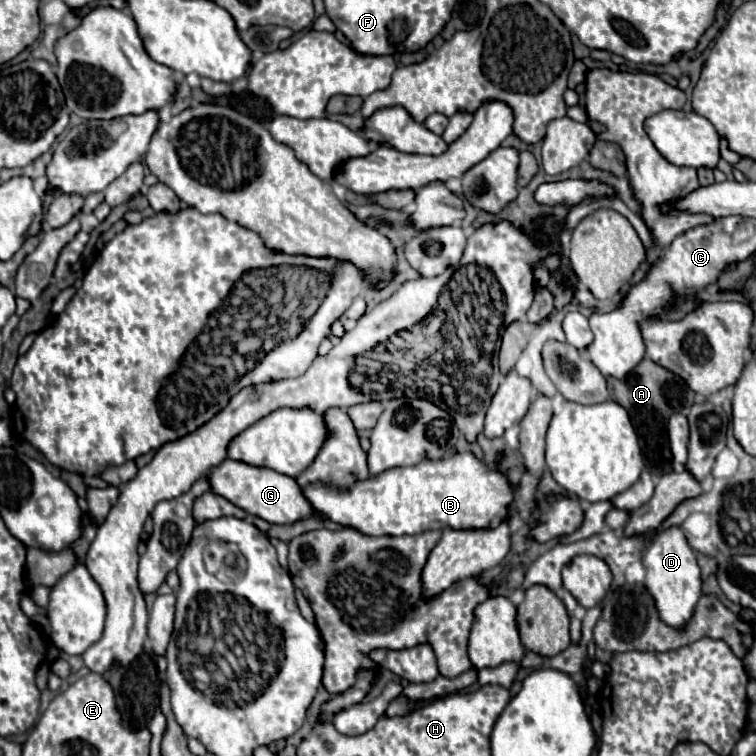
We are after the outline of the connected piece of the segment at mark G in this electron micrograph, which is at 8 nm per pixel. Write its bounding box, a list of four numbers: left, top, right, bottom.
[206,459,314,523]

